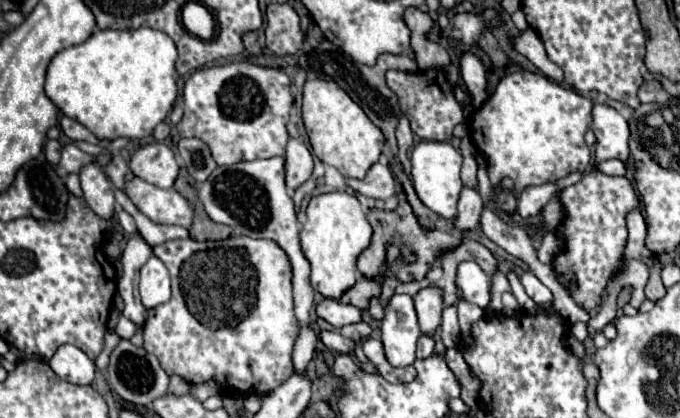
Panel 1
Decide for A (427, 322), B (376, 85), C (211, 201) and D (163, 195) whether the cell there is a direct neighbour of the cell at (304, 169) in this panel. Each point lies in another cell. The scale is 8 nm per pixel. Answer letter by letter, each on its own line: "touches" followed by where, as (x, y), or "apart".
A: apart
B: apart
C: touches (284, 175)
D: apart

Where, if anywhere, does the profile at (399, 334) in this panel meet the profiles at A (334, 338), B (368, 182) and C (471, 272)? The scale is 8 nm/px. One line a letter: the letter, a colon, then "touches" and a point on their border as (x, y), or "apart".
A: apart
B: apart
C: apart

